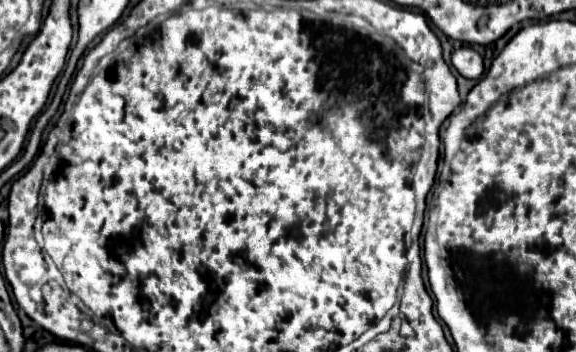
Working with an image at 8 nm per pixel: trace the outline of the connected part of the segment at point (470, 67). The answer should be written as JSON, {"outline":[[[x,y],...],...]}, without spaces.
{"outline":[[[462,46],[458,48],[454,54],[452,54],[452,64],[454,68],[464,76],[464,78],[472,78],[472,80],[478,80],[484,72],[484,62],[482,62],[482,56],[472,50],[470,46]]]}

